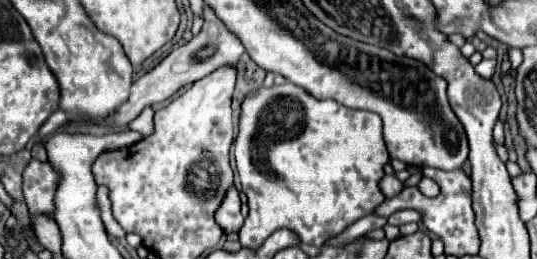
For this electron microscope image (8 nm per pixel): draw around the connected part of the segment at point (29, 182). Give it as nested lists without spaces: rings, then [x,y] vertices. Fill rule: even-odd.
[[[31,160],[23,172],[23,198],[29,206],[31,216],[55,214],[55,192],[61,182],[59,172],[53,170],[49,162]]]

